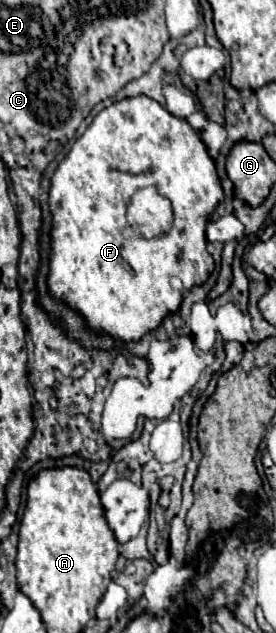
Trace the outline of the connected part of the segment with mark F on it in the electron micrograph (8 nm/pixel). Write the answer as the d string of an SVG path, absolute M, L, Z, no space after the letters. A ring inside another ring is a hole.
M136 96L136 98L124 98L120 102L114 102L112 106L104 108L94 120L92 124L86 128L86 132L74 142L72 150L68 152L68 156L60 162L60 166L56 168L54 176L52 176L52 188L50 188L50 210L52 210L52 218L54 218L54 224L52 224L52 256L50 256L50 276L48 276L48 288L50 292L56 296L56 298L62 298L66 300L70 306L74 306L88 322L90 328L98 330L98 332L104 332L104 334L110 334L112 338L116 340L122 340L122 342L130 342L130 340L140 340L146 332L154 330L162 318L166 314L172 314L178 310L180 306L180 300L182 300L182 292L180 290L190 290L192 286L200 284L202 280L206 280L214 268L214 260L210 256L210 252L206 250L206 244L204 244L204 228L206 228L206 222L210 218L210 214L214 212L216 204L224 200L224 190L222 184L220 184L220 178L218 178L216 166L214 166L214 160L208 156L206 152L206 146L204 142L200 140L200 134L182 118L176 118L172 116L170 112L166 112L166 108L162 108L156 100L148 98L148 96ZM142 188L156 188L160 190L160 194L164 194L164 198L168 198L170 206L172 206L172 212L174 212L174 222L172 222L172 230L168 234L160 234L160 238L140 238L138 230L134 226L128 226L128 218L126 218L126 212L128 212L128 198L132 198L132 194L136 194L136 190L142 190Z

